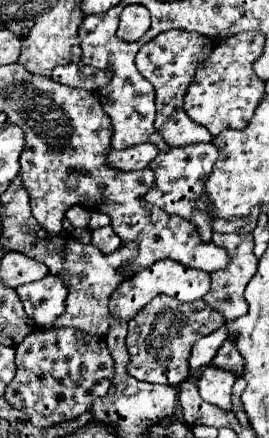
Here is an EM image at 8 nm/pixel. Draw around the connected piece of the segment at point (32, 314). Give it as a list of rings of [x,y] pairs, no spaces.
[[[47,274],[37,282],[19,286],[17,294],[27,316],[41,328],[51,328],[55,318],[65,312],[67,284],[61,276]]]

